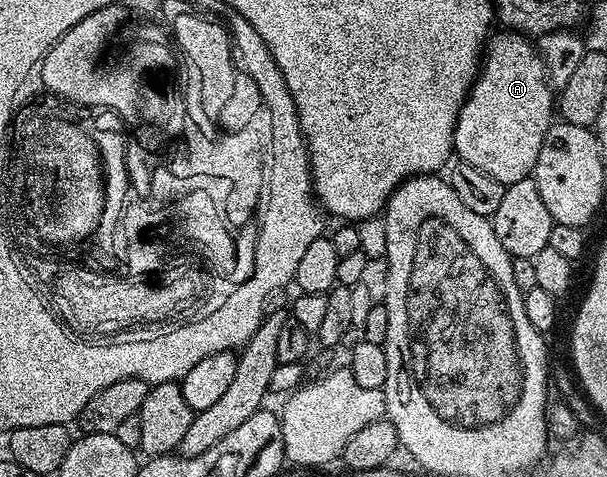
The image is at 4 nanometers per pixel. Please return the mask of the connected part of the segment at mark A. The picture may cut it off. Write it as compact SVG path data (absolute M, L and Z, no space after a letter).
M497 31L485 44L485 58L482 60L481 70L459 111L453 151L462 162L473 165L473 169L481 169L481 173L489 173L493 181L501 181L506 185L526 179L534 172L537 153L541 153L541 141L545 141L545 133L553 122L557 99L547 81L543 56L539 54L536 44L518 31Z

